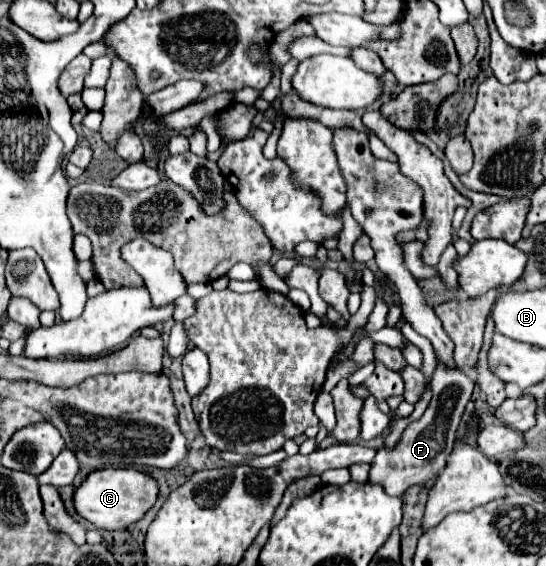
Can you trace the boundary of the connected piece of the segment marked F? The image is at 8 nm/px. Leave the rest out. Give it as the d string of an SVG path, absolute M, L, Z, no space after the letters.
M442 365L436 367L432 377L432 391L434 397L418 421L412 421L408 429L404 429L396 447L382 447L374 461L370 463L370 483L382 485L382 489L392 497L402 497L410 485L428 483L434 479L446 465L446 457L452 449L452 441L462 417L466 403L470 401L474 389L474 381L468 379L460 369L444 369Z

